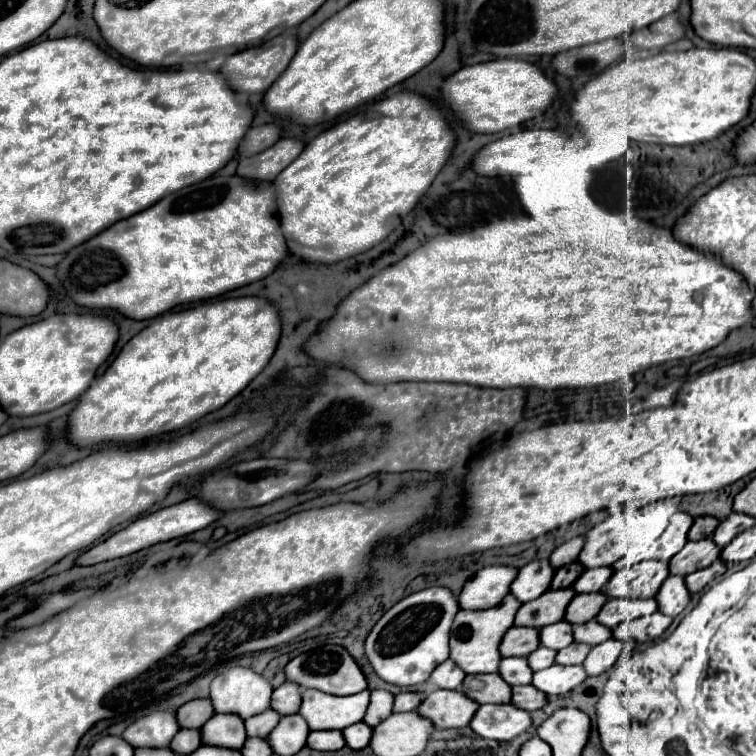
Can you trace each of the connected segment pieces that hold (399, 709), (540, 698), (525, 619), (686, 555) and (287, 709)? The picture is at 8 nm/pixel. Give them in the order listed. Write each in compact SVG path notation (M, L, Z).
M399 693L395 695L395 701L393 701L393 713L409 713L409 711L415 711L421 703L421 697L419 693Z
M521 685L521 687L513 687L513 697L511 697L511 705L523 711L535 711L541 709L547 703L547 697L537 691L533 685Z
M571 587L559 589L559 591L549 589L541 597L521 605L521 609L515 615L515 625L543 629L545 625L559 623L563 621L565 609L573 597L575 597L575 591Z
M701 539L695 543L687 543L671 561L669 573L671 575L689 575L697 569L709 567L719 557L719 547L711 539Z
M283 683L281 687L277 687L273 691L271 709L277 711L277 713L281 713L281 717L297 713L299 711L299 705L301 705L301 691L299 691L297 685Z

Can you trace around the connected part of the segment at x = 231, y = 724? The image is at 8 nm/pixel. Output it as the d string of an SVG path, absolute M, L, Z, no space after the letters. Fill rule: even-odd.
M213 715L201 727L203 745L221 745L225 749L241 749L245 743L245 725L237 715Z

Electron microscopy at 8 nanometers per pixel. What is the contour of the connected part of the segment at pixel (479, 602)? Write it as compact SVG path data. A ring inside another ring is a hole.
M491 565L483 567L473 579L463 585L459 595L461 609L489 609L499 605L501 599L509 593L509 587L517 575L515 567Z

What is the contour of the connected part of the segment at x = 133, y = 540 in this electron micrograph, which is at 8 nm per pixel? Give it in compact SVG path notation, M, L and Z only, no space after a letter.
M187 499L187 501L181 501L177 505L171 505L171 507L155 511L155 513L149 513L145 517L137 517L137 521L131 521L129 525L125 525L125 529L113 533L103 543L93 545L93 549L87 549L85 553L81 553L75 559L75 565L95 565L95 563L101 563L101 561L107 561L107 559L123 557L123 555L135 553L139 549L151 547L151 545L155 545L159 541L169 541L169 539L183 537L183 535L189 535L193 531L199 531L199 529L211 525L213 521L217 521L219 517L221 517L219 511L211 509L209 505L201 503L199 499Z

